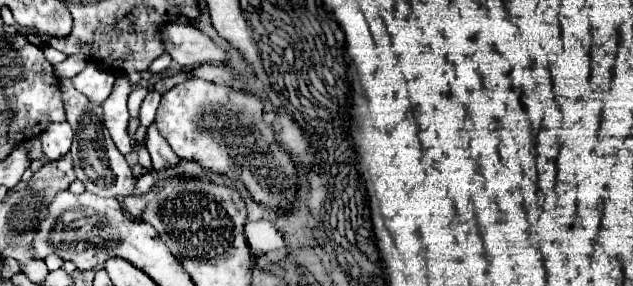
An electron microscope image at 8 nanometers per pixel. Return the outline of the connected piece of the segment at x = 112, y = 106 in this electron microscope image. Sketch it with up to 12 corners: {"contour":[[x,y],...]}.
{"contour":[[116,78],[102,104],[104,124],[118,150],[126,156],[134,142],[126,128],[132,82]]}

